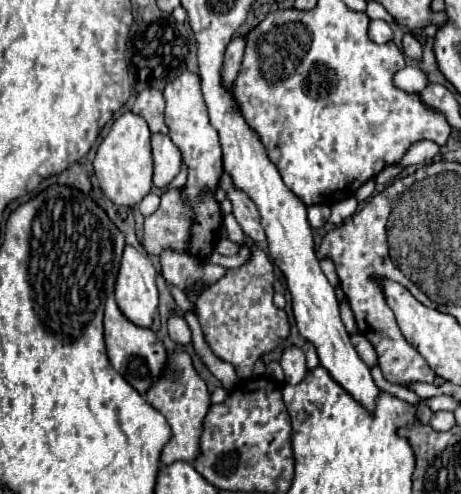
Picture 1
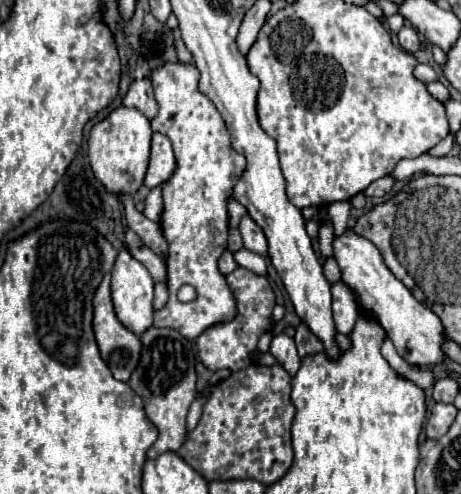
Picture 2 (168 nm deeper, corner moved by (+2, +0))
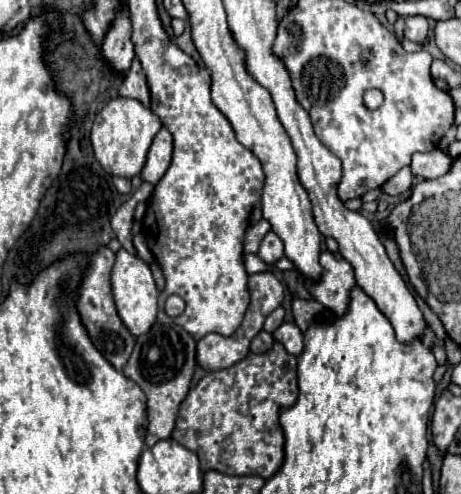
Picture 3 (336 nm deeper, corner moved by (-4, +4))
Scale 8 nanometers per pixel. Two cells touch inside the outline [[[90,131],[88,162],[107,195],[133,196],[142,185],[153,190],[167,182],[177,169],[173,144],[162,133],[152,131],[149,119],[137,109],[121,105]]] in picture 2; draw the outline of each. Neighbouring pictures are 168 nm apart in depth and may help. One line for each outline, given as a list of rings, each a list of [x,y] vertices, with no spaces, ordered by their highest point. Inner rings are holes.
[[[119,106],[108,117],[90,130],[88,162],[94,177],[105,188],[107,195],[133,196],[144,185],[150,160],[152,127],[149,119],[139,110]]]
[[[153,132],[150,146],[150,160],[144,185],[153,190],[170,179],[177,169],[173,144],[162,133]]]

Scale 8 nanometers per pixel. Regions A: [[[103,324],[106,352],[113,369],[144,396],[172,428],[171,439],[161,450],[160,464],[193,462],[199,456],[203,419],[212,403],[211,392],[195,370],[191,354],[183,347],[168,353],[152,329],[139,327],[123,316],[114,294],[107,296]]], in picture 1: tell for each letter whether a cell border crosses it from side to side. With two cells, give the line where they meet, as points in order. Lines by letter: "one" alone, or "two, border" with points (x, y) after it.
A: two, border (167, 352), (161, 373), (146, 389), (144, 395)

